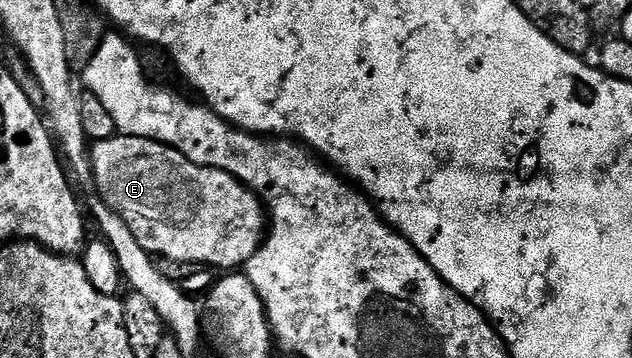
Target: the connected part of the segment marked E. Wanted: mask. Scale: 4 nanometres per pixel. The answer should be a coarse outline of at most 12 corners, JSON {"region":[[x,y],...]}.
{"region":[[169,145],[91,146],[95,192],[157,258],[247,266],[265,206]]}

